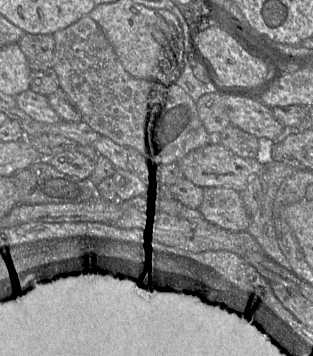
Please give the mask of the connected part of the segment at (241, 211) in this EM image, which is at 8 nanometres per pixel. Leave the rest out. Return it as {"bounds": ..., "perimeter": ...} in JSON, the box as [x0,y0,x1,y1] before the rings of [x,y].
{"bounds":[198,188,250,231],"perimeter":[[[204,188],[203,201],[198,209],[204,219],[230,231],[245,231],[250,225],[242,192],[232,188]]]}

